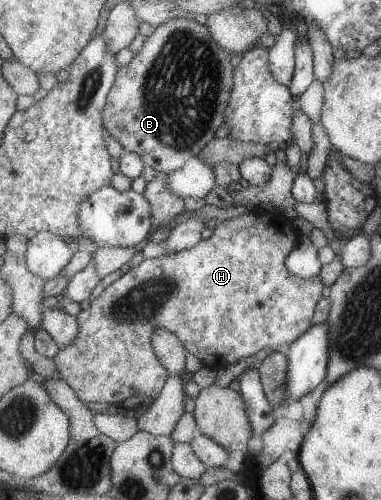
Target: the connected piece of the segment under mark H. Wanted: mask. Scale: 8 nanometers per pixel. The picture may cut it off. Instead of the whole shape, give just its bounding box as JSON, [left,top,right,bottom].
[53,207,325,409]

